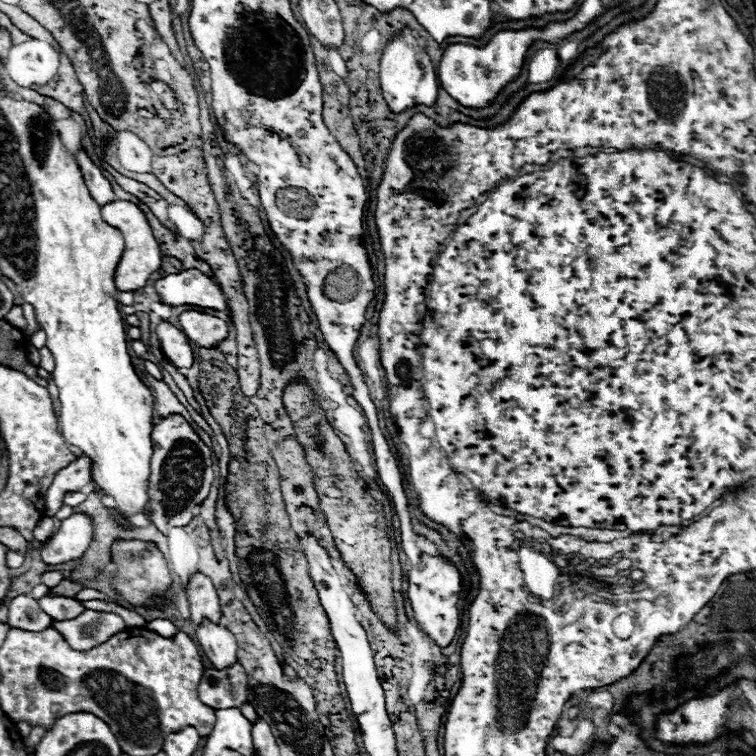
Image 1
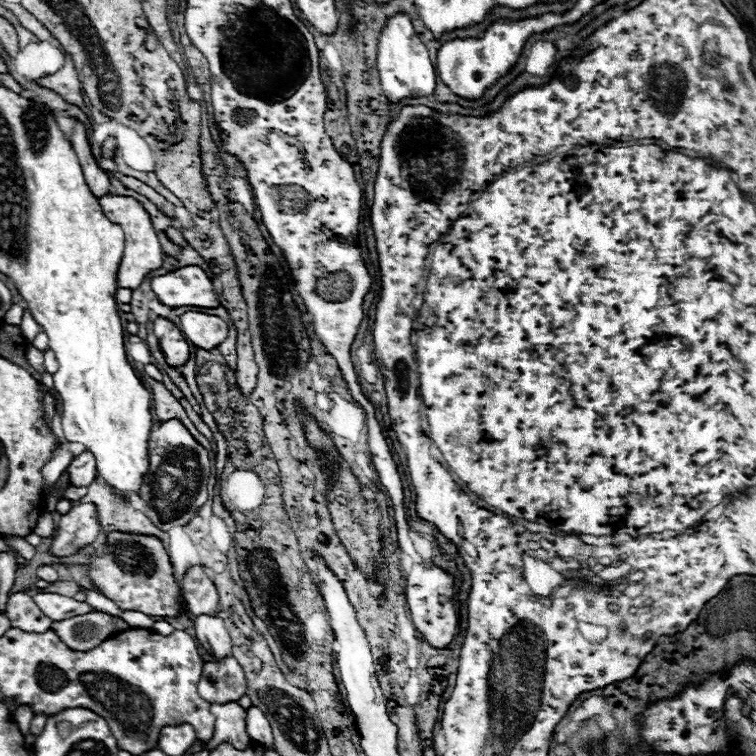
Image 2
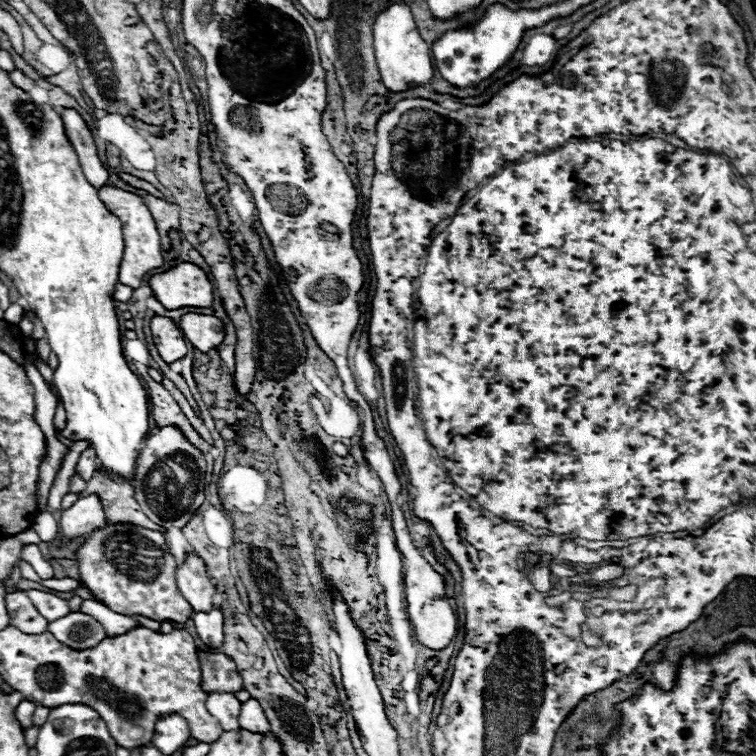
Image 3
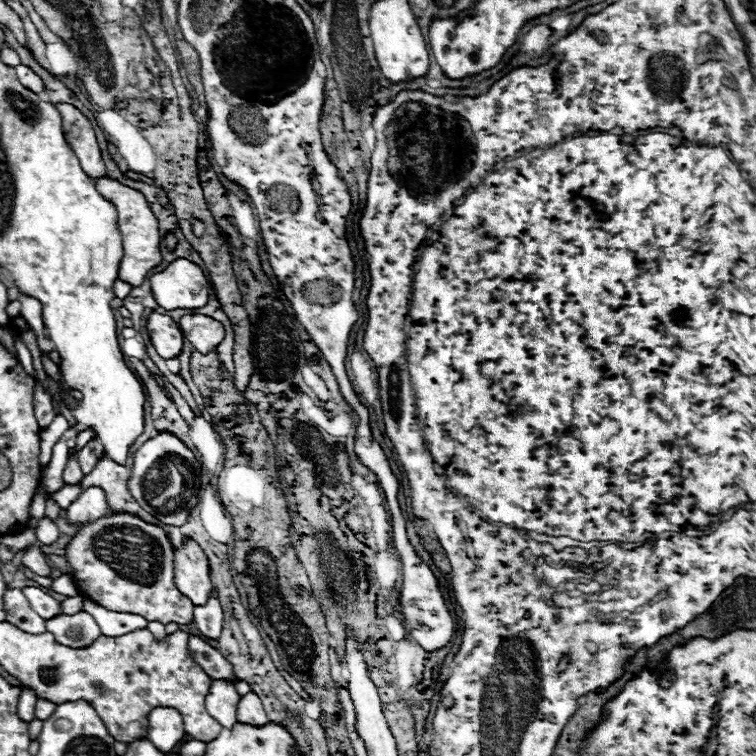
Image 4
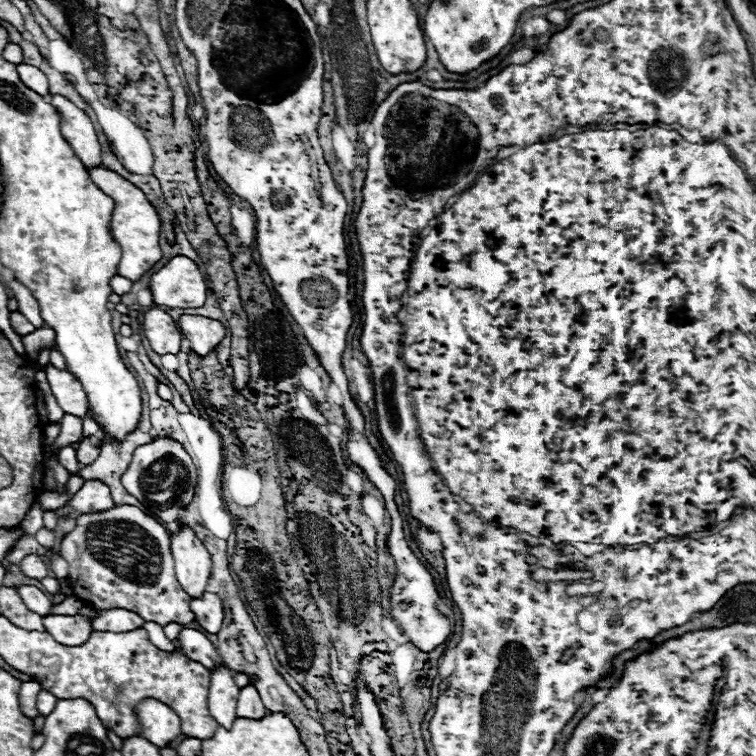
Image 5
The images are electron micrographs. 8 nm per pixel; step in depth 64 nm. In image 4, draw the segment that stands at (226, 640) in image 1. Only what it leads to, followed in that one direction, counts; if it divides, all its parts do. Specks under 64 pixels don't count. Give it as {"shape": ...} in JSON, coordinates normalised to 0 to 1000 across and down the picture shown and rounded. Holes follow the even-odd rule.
{"shape":[[[278,791],[272,802],[257,802],[257,825],[265,833],[265,841],[288,847],[294,839],[294,802],[288,791]]]}

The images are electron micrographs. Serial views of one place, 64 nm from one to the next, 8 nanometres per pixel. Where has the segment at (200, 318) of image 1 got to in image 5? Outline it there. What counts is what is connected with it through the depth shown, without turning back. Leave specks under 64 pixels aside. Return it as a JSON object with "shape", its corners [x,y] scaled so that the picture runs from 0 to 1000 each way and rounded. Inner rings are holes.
{"shape":[[[241,415],[235,423],[235,434],[241,444],[251,450],[254,463],[265,471],[272,471],[275,466],[280,466],[299,442],[294,426],[272,421],[272,418]]]}

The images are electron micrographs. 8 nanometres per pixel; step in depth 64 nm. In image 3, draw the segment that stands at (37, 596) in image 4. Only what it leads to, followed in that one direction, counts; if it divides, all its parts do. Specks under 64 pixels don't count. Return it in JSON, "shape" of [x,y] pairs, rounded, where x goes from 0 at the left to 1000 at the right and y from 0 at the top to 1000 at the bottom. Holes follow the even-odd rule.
{"shape":[[[37,780],[34,786],[40,788],[40,794],[45,794],[45,802],[50,804],[50,810],[56,810],[56,815],[61,815],[66,823],[77,820],[82,815],[90,815],[95,810],[90,802],[90,794],[85,794],[74,786],[63,786],[63,783],[53,783],[53,780]]]}

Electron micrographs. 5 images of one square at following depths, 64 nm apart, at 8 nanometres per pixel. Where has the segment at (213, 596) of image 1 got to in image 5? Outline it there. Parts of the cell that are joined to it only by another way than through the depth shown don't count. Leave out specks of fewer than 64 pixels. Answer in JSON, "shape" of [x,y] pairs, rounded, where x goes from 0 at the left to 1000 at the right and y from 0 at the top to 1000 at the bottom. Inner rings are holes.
{"shape":[[[241,696],[233,706],[228,706],[228,735],[233,767],[241,780],[251,791],[267,791],[278,765],[280,741],[270,720],[249,696]]]}

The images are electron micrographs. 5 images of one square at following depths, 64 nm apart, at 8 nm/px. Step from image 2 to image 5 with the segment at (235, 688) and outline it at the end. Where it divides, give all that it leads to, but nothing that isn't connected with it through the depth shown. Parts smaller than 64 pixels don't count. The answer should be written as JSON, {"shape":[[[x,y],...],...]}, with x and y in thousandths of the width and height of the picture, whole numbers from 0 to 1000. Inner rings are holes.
{"shape":[[[243,831],[235,841],[235,852],[238,852],[241,862],[246,862],[246,868],[251,868],[251,873],[262,873],[278,889],[286,881],[294,881],[294,870],[288,868],[283,852],[267,836]]]}

